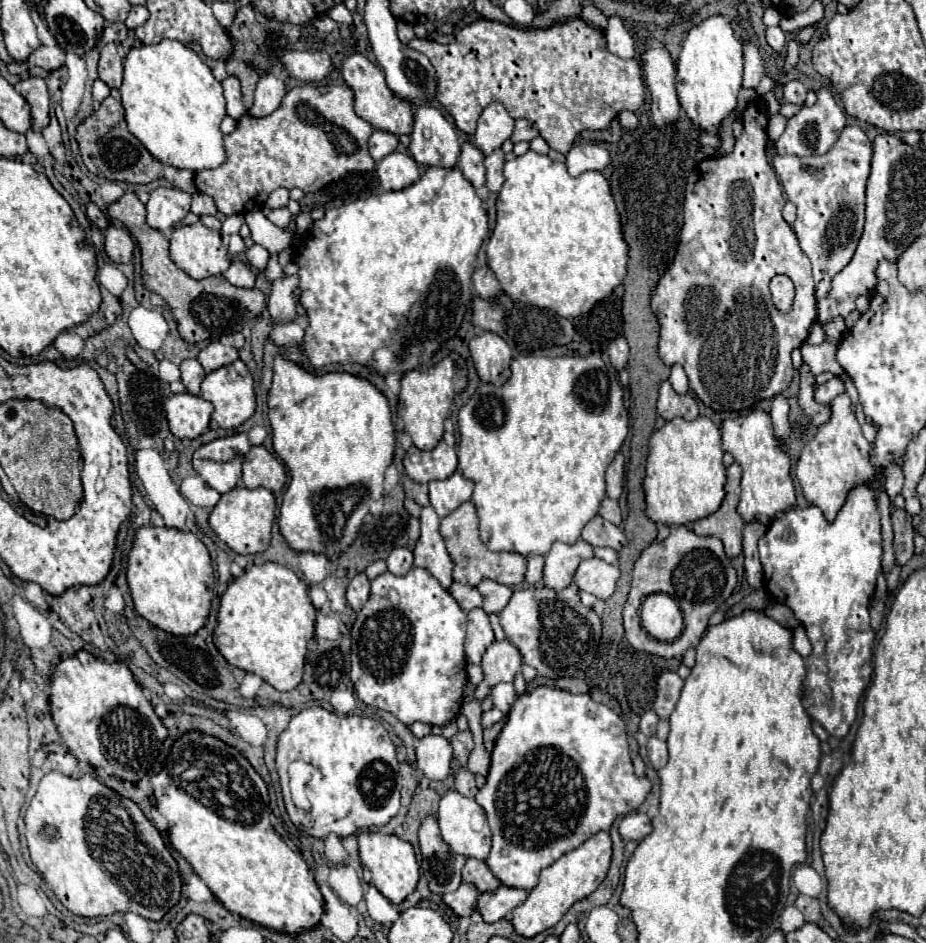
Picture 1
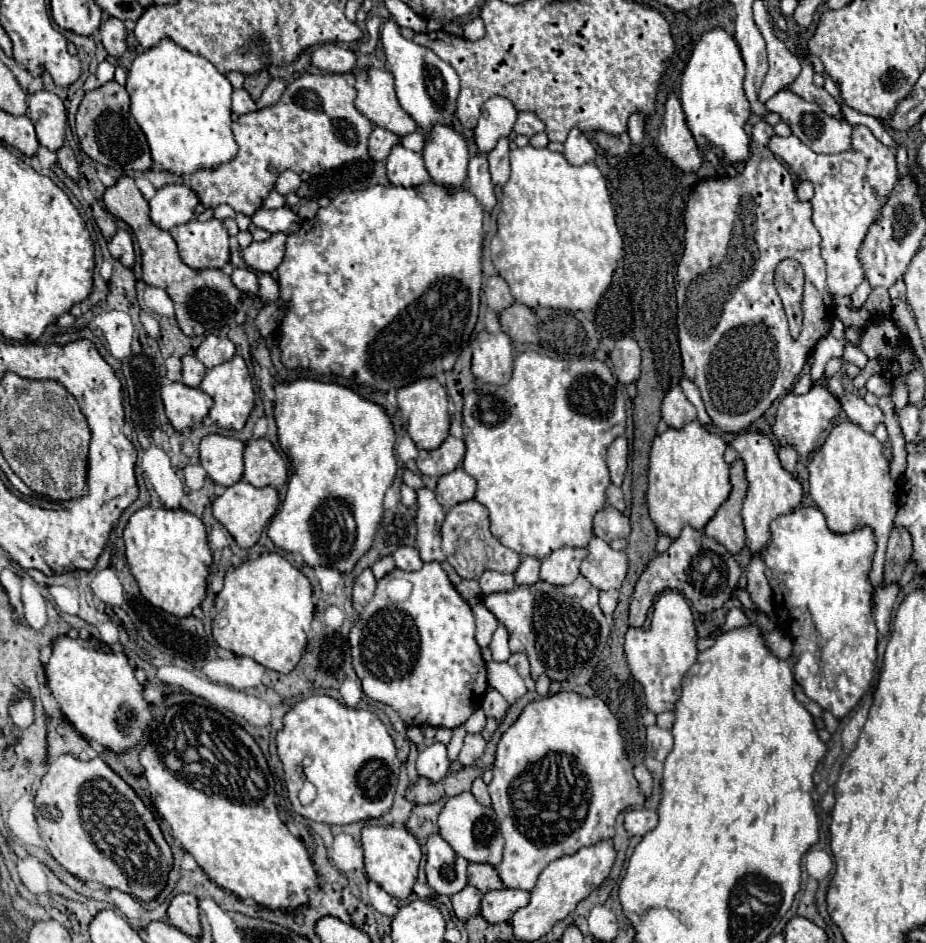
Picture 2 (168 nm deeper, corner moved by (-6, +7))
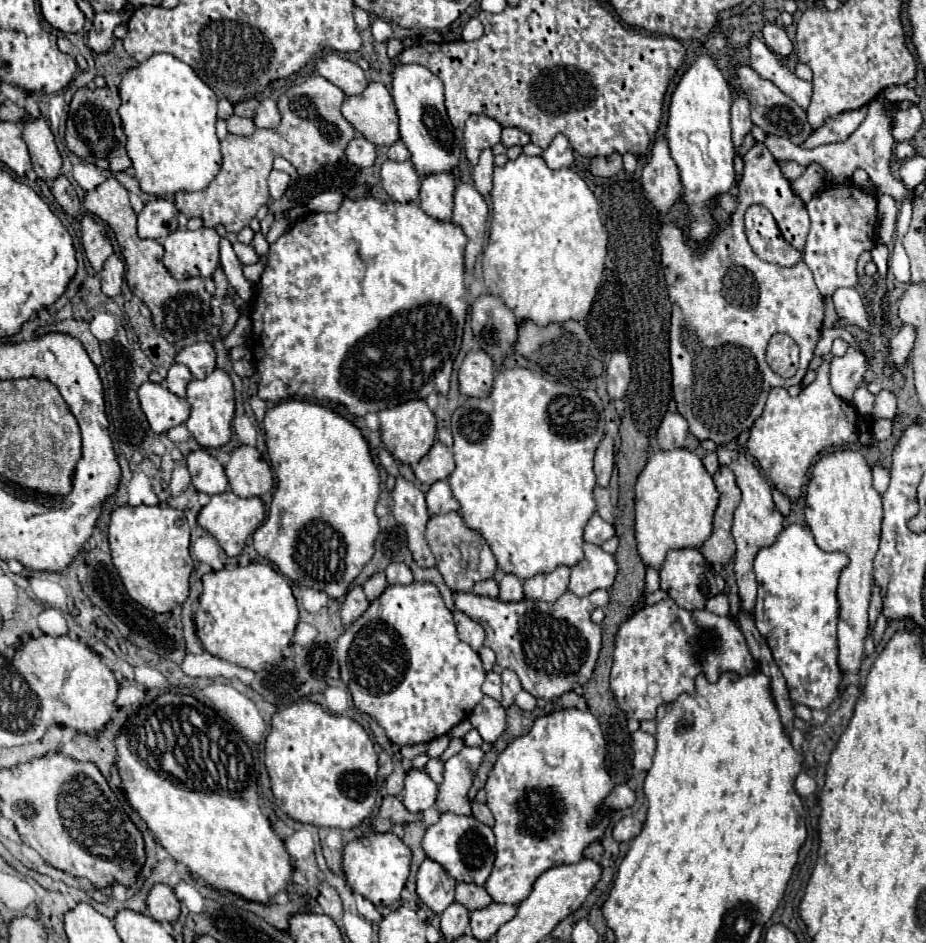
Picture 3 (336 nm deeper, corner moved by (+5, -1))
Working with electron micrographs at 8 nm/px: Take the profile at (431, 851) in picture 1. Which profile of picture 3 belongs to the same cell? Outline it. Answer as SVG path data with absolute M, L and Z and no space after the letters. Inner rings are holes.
M424 858L416 874L416 894L436 914L444 912L454 902L456 880L434 860Z

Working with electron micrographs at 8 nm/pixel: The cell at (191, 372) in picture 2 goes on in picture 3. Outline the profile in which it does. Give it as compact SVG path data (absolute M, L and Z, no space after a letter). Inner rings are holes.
M174 364L174 366L168 370L166 386L168 386L168 390L174 392L176 396L186 398L186 386L188 386L190 380L192 380L190 370L188 370L184 364Z

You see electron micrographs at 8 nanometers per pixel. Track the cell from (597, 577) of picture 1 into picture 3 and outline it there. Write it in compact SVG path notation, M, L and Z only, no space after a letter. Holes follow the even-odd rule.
M584 544L584 558L572 568L570 590L576 596L586 596L594 590L610 590L616 578L616 560L596 544Z

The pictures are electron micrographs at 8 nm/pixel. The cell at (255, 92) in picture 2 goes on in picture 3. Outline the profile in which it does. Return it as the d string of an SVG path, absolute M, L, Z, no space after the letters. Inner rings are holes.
M250 98L250 100L242 100L238 104L234 104L234 112L238 116L246 116L246 118L252 118L254 114L254 108L258 106L258 100L256 98Z

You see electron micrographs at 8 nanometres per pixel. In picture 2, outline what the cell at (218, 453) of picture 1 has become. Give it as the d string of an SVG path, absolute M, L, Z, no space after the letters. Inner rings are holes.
M209 434L201 440L201 466L205 468L207 476L221 486L233 486L243 476L243 442L221 436Z

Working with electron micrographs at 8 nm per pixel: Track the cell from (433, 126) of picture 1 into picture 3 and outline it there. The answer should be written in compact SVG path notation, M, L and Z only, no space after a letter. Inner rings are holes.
M452 172L422 176L420 208L436 220L450 220L454 206L454 188L456 178Z

